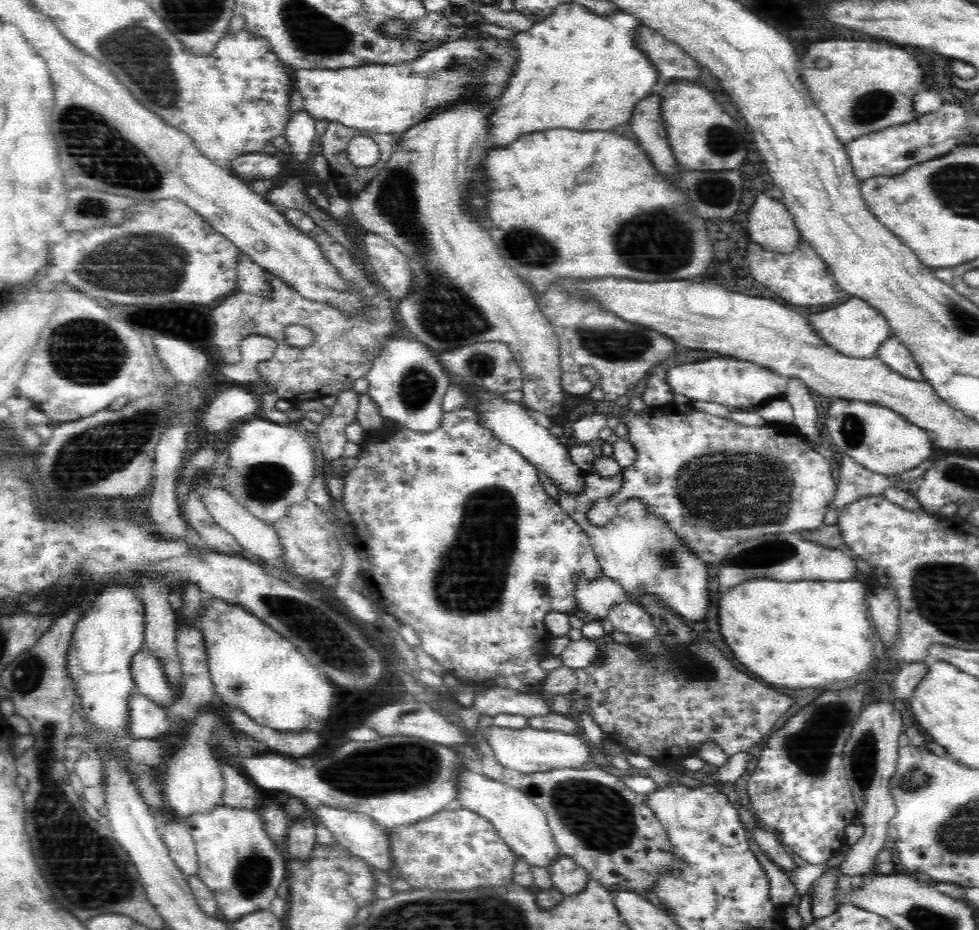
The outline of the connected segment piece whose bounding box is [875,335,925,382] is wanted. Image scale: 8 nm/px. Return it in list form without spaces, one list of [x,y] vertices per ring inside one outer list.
[[[893,335],[891,338],[888,338],[879,348],[880,350],[875,356],[891,370],[914,381],[925,381],[924,374],[916,365],[913,355],[896,336]]]

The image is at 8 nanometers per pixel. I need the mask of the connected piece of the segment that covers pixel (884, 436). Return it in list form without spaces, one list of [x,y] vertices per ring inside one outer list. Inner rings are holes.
[[[835,398],[826,414],[827,443],[834,442],[840,450],[839,455],[852,457],[856,464],[869,470],[869,472],[885,474],[900,474],[918,466],[926,460],[934,443],[924,429],[910,425],[903,417],[893,413],[892,409],[884,408],[878,404],[865,404],[864,401],[840,400]]]

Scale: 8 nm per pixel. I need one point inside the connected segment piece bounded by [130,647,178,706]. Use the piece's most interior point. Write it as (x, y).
(150, 680)

